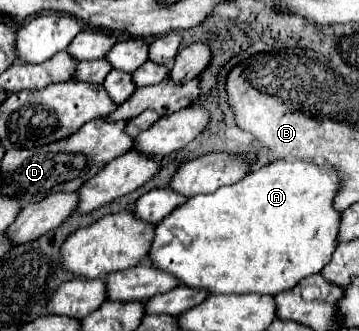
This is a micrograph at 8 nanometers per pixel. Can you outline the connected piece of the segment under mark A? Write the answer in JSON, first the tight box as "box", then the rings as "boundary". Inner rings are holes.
{"box":[149,160,341,294],"boundary":[[[275,160],[269,166],[261,168],[261,170],[253,170],[249,172],[241,182],[231,184],[231,186],[223,186],[211,194],[199,194],[189,198],[183,206],[175,208],[163,222],[157,224],[155,228],[155,240],[149,252],[149,258],[153,262],[155,268],[173,274],[177,280],[181,280],[181,284],[191,286],[191,288],[207,288],[211,294],[249,294],[249,292],[257,292],[257,294],[277,294],[283,290],[269,290],[269,288],[293,288],[299,280],[317,274],[323,270],[323,266],[331,260],[335,248],[337,248],[337,234],[339,234],[339,220],[341,220],[341,212],[337,212],[333,208],[333,198],[341,188],[341,176],[337,174],[335,168],[321,168],[313,162],[305,162],[305,160]]]}

